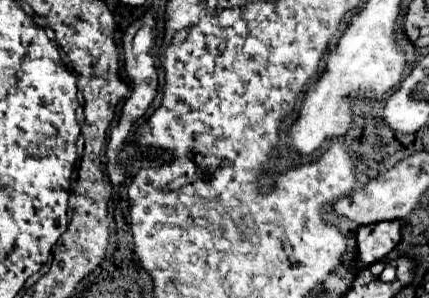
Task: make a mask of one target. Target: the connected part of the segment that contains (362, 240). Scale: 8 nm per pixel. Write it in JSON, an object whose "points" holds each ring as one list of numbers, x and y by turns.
{"points":[[387,221,369,227,359,227,355,231,357,251,355,269,363,269,379,259,383,259,401,239,401,221]]}

